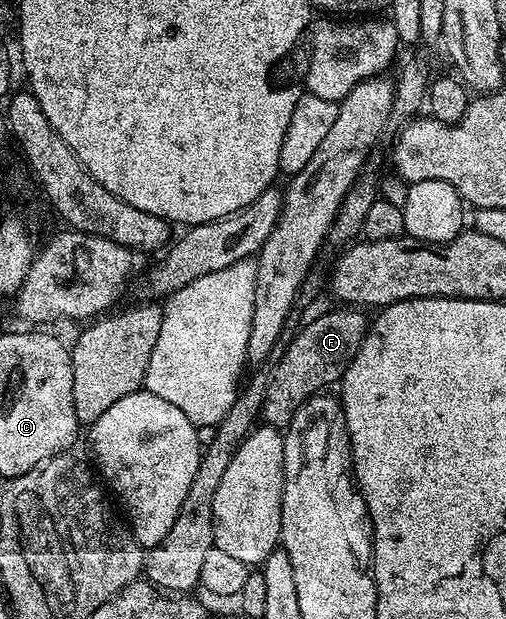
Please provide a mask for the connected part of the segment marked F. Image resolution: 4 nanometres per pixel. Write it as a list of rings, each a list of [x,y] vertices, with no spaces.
[[[340,308],[344,310],[329,309],[327,314],[318,316],[318,320],[313,322],[305,321],[304,327],[295,331],[295,338],[286,348],[285,356],[282,357],[272,374],[269,376],[269,384],[266,388],[266,398],[262,409],[262,418],[269,426],[277,428],[287,428],[294,420],[298,408],[306,404],[306,400],[313,398],[315,394],[321,393],[328,385],[339,383],[344,377],[346,368],[354,360],[354,356],[364,343],[364,337],[368,335],[370,318],[363,309],[360,308]]]

